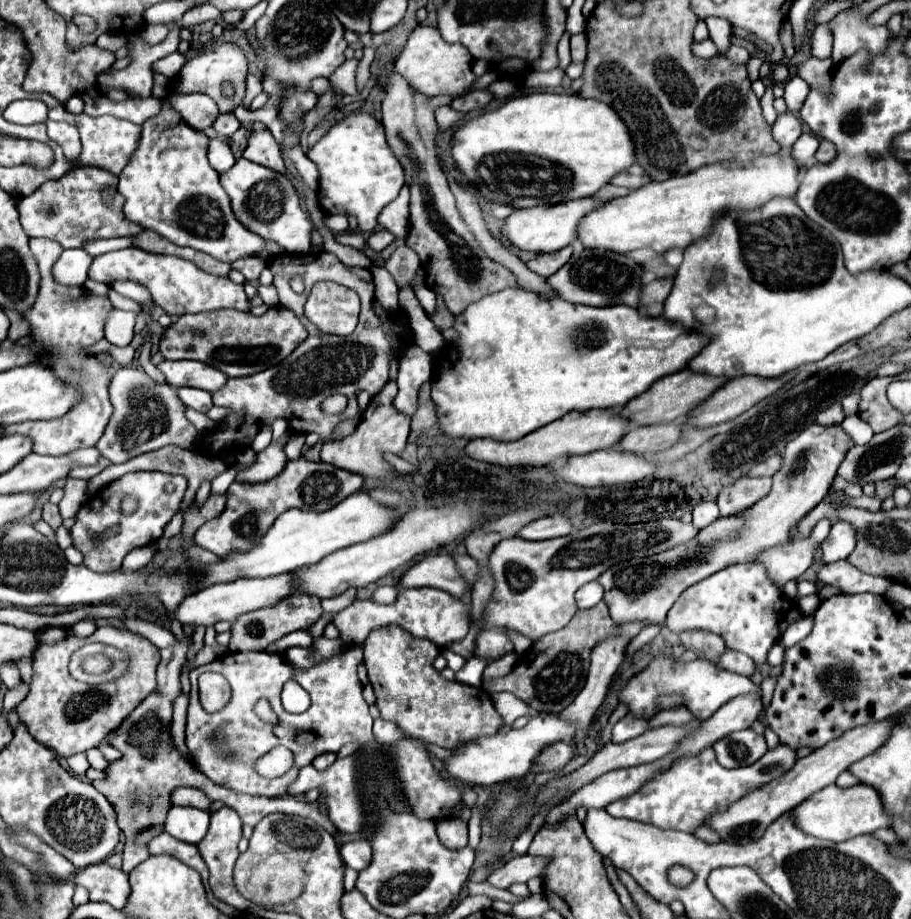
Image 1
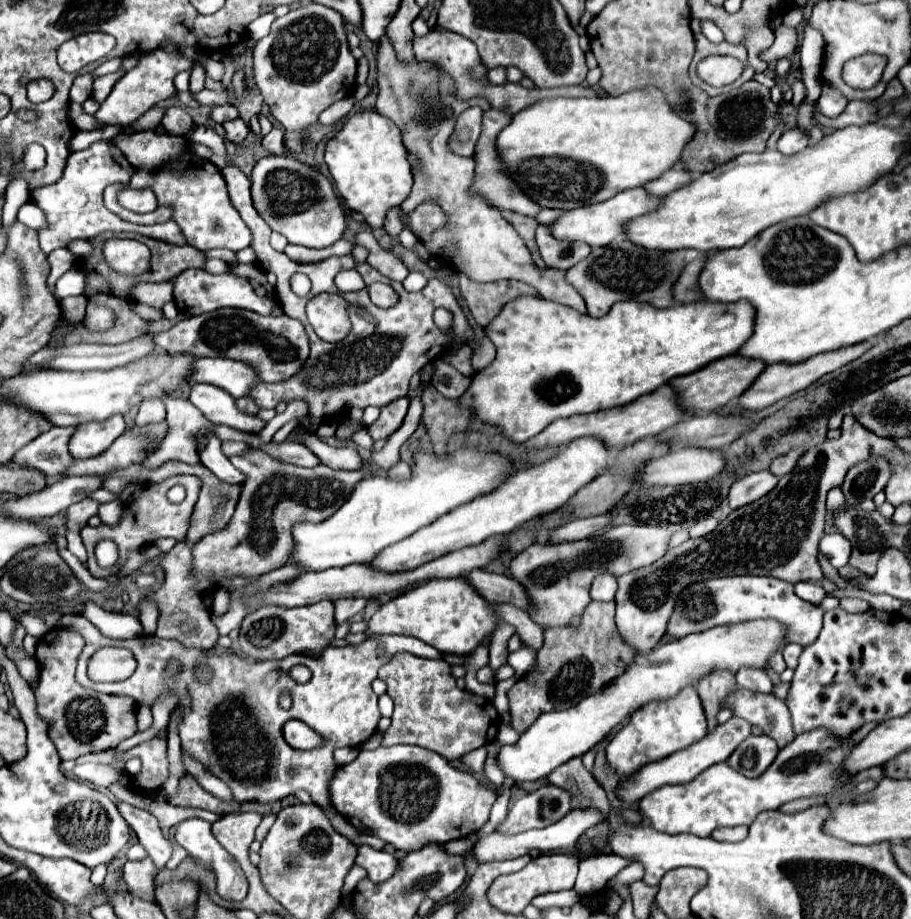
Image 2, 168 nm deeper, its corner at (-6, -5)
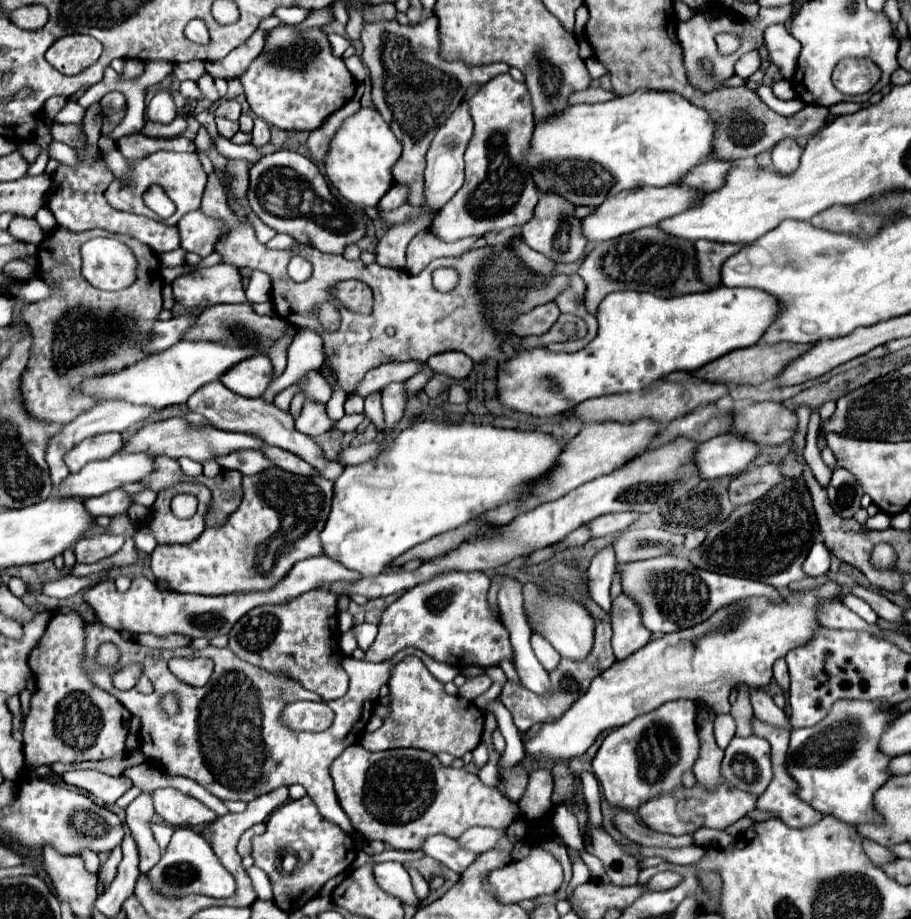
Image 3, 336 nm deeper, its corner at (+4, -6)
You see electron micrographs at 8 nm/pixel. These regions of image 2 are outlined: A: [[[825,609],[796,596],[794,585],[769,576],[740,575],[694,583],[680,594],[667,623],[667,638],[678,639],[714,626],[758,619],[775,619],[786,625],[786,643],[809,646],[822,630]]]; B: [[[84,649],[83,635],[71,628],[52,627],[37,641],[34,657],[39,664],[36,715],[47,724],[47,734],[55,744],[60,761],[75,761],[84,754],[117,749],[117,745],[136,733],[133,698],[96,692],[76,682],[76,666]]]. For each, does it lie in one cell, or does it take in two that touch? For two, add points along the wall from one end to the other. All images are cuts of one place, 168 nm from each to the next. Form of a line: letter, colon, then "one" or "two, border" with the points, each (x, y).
A: one
B: one

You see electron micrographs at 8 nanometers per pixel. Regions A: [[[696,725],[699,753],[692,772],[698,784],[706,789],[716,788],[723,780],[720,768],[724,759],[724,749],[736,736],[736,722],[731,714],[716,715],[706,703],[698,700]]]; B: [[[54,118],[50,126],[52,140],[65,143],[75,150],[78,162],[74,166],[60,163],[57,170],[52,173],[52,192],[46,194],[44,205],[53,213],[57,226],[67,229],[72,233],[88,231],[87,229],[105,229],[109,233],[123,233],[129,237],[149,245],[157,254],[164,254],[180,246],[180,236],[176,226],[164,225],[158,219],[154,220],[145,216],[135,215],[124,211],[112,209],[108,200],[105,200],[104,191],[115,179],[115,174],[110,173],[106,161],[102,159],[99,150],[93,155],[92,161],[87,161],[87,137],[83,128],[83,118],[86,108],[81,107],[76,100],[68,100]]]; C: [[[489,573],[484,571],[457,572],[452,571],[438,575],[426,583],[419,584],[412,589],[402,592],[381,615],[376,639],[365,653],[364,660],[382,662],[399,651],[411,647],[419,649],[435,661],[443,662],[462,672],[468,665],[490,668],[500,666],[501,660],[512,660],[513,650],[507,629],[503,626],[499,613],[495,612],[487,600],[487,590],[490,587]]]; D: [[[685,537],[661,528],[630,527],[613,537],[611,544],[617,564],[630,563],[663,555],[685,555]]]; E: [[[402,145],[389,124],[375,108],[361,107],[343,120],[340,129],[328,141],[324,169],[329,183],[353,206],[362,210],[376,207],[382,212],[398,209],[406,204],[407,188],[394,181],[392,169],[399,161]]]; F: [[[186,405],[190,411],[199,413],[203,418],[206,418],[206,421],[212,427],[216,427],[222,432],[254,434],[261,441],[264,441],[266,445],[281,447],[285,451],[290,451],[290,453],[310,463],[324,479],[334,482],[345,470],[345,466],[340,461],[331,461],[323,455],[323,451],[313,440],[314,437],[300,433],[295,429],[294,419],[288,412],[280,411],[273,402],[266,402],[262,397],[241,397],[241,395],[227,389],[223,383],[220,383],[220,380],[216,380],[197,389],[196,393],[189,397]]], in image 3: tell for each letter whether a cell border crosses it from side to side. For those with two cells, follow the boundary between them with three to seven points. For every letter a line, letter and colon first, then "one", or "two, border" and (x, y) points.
A: two, border (716, 715), (713, 722), (713, 738), (723, 750)
B: two, border (54, 122), (68, 123), (81, 124)
C: one
D: one
E: two, border (396, 182), (378, 201), (378, 207)
F: one

